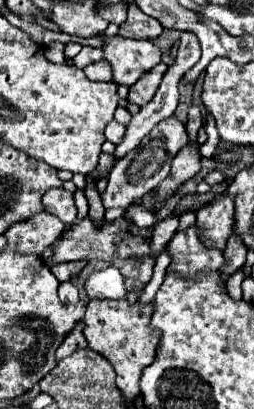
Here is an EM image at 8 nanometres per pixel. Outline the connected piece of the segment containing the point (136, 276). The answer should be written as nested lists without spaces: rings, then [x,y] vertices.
[[[87,216],[73,230],[63,232],[59,236],[59,240],[55,242],[55,256],[47,262],[47,266],[75,260],[107,262],[123,274],[129,292],[141,292],[145,284],[153,278],[155,268],[155,254],[151,252],[149,244],[151,244],[151,228],[139,228],[133,222],[127,222],[125,218],[119,218],[115,222],[103,222],[103,226],[97,228],[93,220]]]

